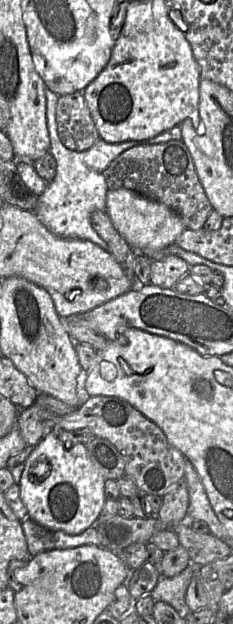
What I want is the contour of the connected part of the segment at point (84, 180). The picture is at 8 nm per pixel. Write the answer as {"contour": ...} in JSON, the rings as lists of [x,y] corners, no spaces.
{"contour":[[[48,88],[46,95],[46,117],[50,137],[49,153],[57,162],[57,173],[44,192],[39,196],[35,209],[36,216],[53,234],[62,238],[87,240],[109,250],[107,243],[96,233],[91,224],[91,215],[97,210],[106,210],[106,195],[108,187],[105,170],[109,164],[123,151],[143,144],[159,144],[181,139],[181,126],[176,125],[152,138],[145,140],[130,140],[120,143],[107,143],[101,139],[85,151],[70,150],[59,139],[56,123],[56,105],[59,95]]]}

